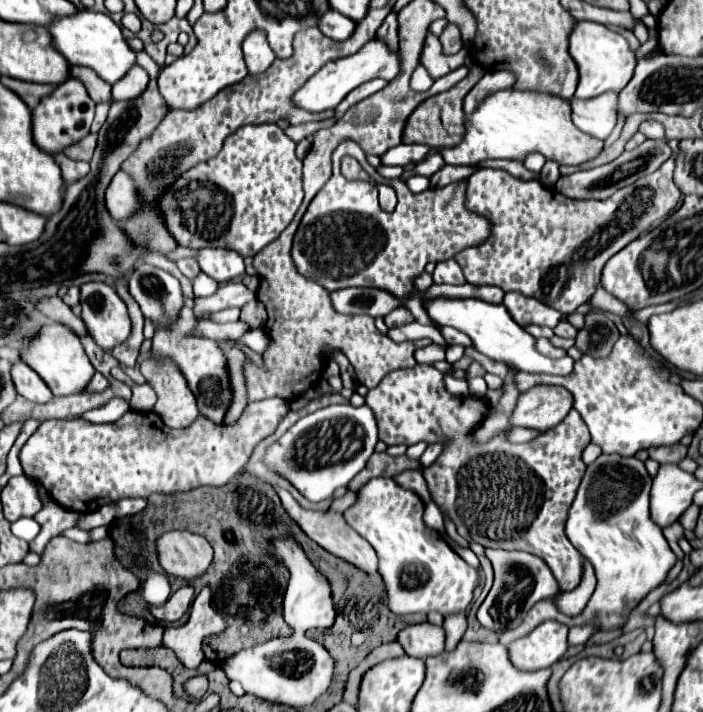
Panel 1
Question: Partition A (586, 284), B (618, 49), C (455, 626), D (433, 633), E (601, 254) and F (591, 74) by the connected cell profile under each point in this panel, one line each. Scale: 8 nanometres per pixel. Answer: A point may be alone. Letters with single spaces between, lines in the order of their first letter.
A E
B F
C
D

